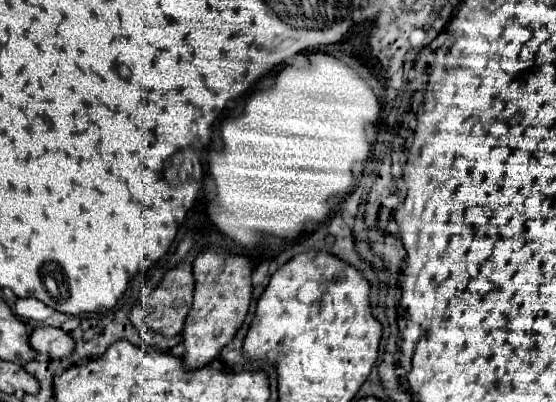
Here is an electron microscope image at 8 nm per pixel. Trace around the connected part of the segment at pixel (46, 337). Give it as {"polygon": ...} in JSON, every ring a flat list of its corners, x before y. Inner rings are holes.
{"polygon":[[52,326,36,328,30,334,28,342,30,342,32,350,36,350,38,354,48,354,50,358,66,358,74,350,72,338,68,338,68,334,64,330,52,328]]}

